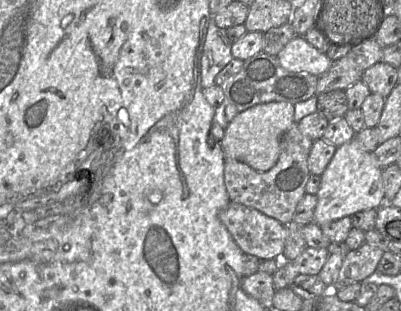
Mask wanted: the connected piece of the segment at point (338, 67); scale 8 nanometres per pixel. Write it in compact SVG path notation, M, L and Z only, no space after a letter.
M348 55L333 61L328 71L318 79L316 94L333 90L346 90L361 80L363 70Z

